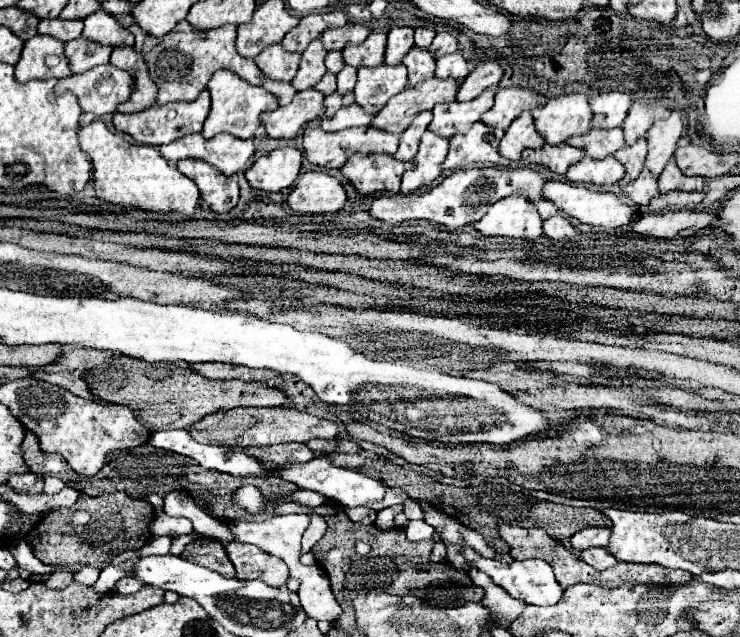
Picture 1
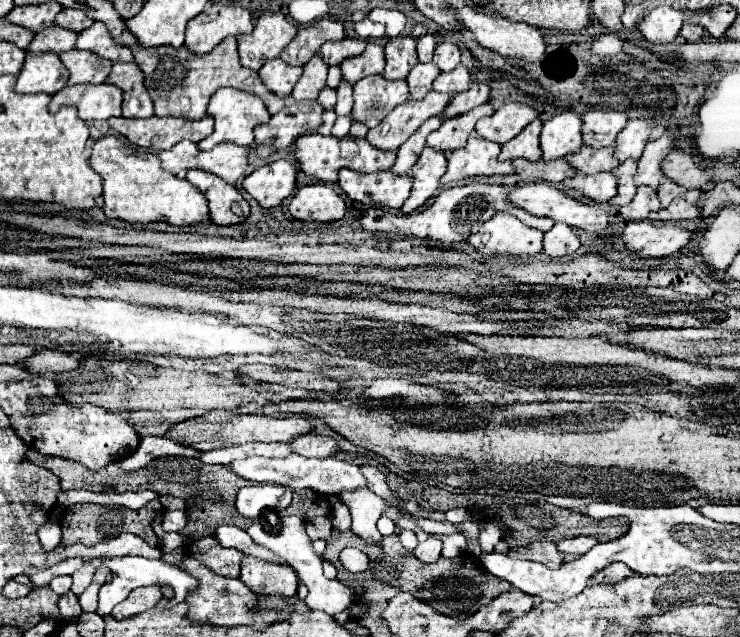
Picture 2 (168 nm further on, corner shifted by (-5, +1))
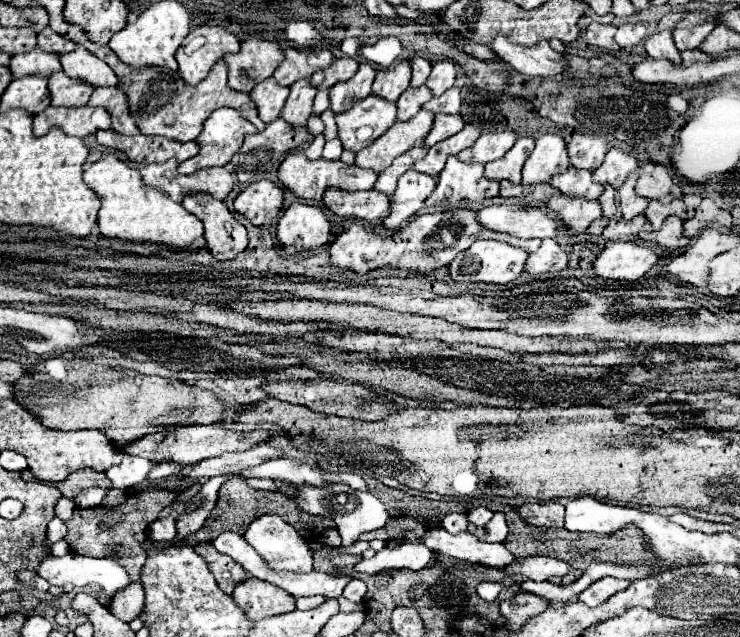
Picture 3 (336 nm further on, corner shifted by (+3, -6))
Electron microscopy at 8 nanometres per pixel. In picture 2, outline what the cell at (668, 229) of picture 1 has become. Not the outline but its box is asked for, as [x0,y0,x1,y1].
[621,222,693,258]

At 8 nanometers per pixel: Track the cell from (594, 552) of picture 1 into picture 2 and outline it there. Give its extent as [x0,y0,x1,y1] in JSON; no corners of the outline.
[593,562,633,584]

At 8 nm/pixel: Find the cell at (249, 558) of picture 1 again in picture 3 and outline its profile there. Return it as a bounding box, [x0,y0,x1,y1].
[233,577,295,619]

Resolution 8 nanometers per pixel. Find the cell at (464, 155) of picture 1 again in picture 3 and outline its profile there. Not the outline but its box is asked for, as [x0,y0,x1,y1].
[427,155,499,205]

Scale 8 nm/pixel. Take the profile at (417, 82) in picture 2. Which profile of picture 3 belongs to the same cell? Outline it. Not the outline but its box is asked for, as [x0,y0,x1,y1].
[397,85,433,121]

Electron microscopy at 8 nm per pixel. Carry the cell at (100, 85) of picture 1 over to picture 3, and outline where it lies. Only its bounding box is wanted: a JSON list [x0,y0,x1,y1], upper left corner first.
[33,107,111,137]

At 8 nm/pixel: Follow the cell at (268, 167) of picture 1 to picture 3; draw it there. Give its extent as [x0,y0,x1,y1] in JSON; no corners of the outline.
[235,179,283,225]

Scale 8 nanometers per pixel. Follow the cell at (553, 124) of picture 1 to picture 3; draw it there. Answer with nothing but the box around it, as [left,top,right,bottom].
[523,135,569,183]

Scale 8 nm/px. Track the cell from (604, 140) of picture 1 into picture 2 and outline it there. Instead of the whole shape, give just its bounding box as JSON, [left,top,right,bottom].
[565,146,619,174]

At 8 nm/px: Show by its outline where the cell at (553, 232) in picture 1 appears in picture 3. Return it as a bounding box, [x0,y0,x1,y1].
[525,239,569,279]

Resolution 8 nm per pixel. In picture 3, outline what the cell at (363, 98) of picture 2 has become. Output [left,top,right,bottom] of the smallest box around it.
[335,95,397,153]

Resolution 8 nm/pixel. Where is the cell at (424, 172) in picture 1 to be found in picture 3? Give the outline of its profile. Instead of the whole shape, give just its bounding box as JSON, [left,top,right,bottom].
[383,169,437,229]

